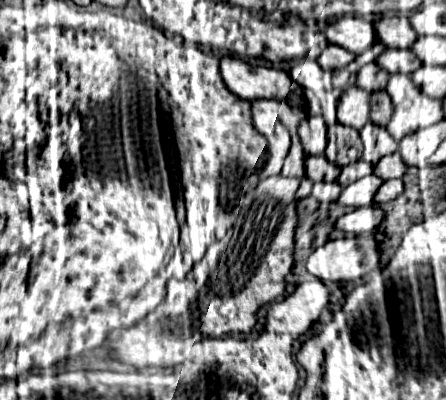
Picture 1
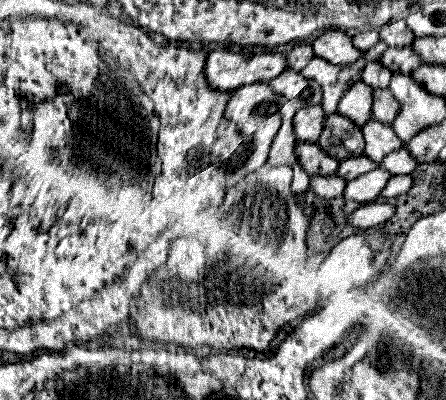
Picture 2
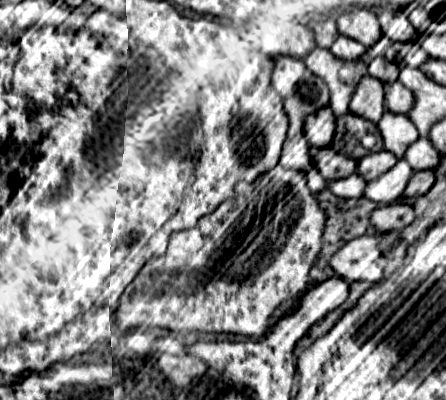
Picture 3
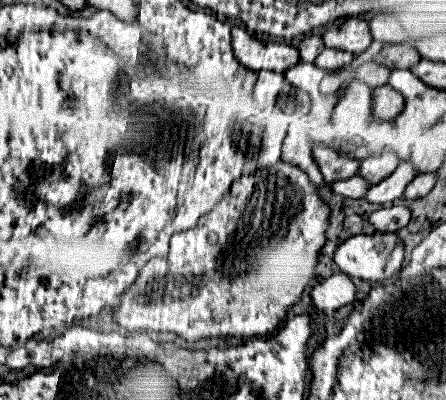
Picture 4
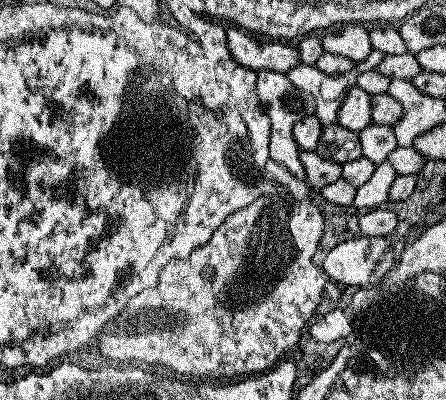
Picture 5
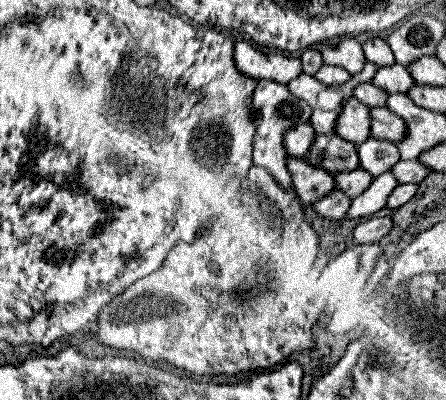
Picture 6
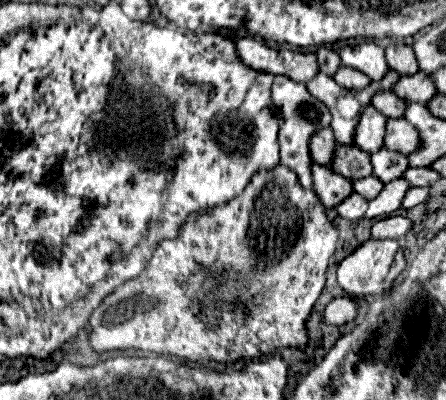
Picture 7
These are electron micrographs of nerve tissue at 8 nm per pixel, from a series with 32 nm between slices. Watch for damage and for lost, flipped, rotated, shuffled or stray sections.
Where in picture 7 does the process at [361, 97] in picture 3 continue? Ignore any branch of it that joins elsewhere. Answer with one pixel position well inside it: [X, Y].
[369, 134]

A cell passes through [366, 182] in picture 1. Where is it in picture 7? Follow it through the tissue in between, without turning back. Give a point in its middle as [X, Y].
[389, 202]

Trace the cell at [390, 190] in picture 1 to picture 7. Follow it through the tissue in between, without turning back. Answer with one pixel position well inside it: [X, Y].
[417, 195]

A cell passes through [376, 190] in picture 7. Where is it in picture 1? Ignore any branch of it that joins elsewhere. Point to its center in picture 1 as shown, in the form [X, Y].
[351, 173]

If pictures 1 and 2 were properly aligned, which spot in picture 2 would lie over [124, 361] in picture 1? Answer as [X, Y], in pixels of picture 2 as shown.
[153, 334]

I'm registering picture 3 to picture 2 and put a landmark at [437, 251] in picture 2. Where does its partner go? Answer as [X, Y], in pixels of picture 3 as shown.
[445, 262]

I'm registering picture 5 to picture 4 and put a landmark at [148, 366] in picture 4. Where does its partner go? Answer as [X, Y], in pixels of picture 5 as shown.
[139, 393]

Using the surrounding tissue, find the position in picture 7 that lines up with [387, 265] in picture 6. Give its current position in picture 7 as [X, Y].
[403, 261]

